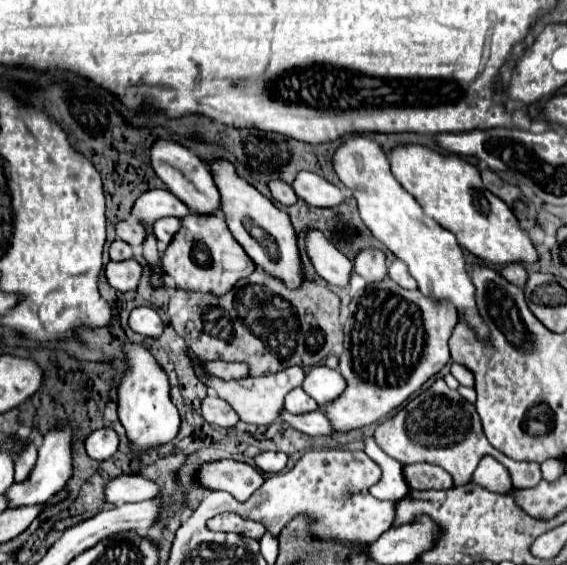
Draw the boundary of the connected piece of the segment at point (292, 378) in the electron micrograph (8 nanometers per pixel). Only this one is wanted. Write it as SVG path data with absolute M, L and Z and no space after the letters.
M188 351L192 361L194 361L194 369L198 379L206 385L216 389L218 397L222 397L224 401L230 403L230 407L240 415L240 419L244 423L252 423L252 425L272 425L278 417L280 411L284 409L284 397L288 391L292 391L294 387L300 387L304 381L304 371L300 367L288 367L284 371L272 373L272 375L262 375L262 377L246 377L246 379L236 379L236 381L222 381L216 377L206 377L202 373L202 361L196 359L196 355L192 351Z

